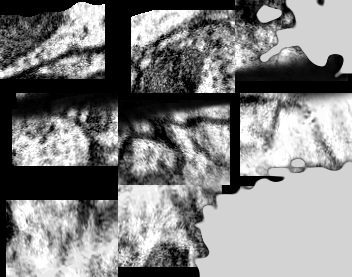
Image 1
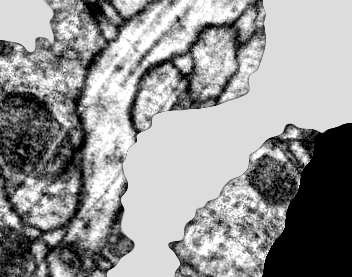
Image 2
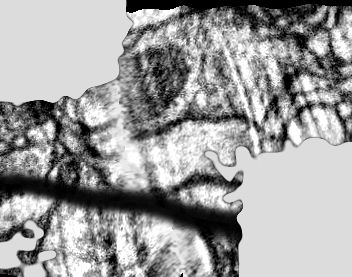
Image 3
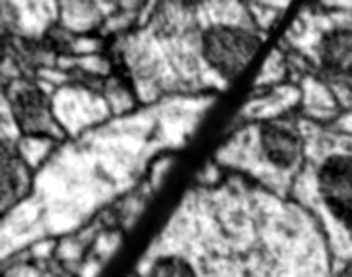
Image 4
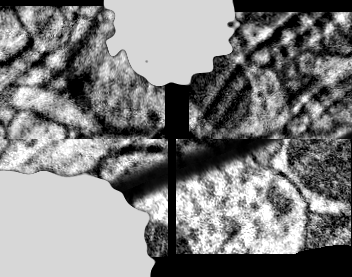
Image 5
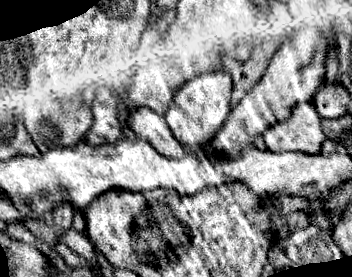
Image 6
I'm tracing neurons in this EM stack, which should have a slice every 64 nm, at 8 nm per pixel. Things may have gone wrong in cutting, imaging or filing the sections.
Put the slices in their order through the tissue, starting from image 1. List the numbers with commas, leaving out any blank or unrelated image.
1, 2, 3, 4, 5, 6

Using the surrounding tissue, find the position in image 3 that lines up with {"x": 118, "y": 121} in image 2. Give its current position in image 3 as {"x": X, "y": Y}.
{"x": 184, "y": 161}

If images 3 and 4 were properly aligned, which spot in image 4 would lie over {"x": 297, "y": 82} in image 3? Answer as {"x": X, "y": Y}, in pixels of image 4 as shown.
{"x": 98, "y": 64}

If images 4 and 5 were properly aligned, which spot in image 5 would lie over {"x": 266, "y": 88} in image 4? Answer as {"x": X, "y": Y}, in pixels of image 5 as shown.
{"x": 279, "y": 133}

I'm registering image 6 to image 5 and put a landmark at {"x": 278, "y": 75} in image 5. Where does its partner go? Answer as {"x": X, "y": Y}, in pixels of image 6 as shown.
{"x": 105, "y": 263}

